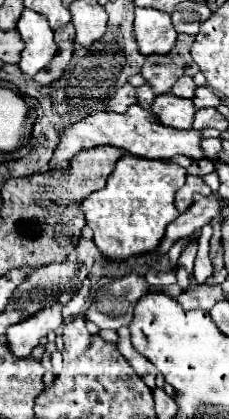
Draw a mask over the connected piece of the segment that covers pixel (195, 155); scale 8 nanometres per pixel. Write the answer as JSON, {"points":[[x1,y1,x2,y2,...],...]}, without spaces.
{"points":[[130,105,126,113,110,113,110,111,94,111,80,123,70,125,60,135,60,145,54,151,54,157,50,161,50,169,66,169,68,161,82,149,98,147,98,145,112,145,120,147,132,155,144,157,144,159,172,159,174,155,186,155,192,159,204,159,204,149,200,147,202,133,196,129,178,131,168,125,162,125,154,113,142,109,140,105]]}

